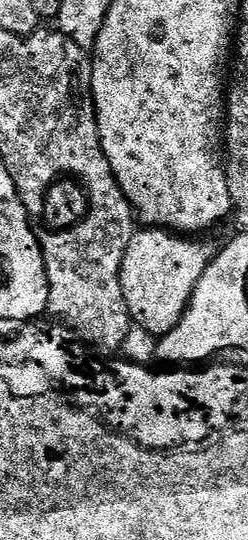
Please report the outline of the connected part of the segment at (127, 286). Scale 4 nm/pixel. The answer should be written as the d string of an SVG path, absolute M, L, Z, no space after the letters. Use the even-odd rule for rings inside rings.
M151 226L146 230L136 231L121 262L119 281L131 319L156 338L179 325L179 319L185 314L195 287L201 282L205 270L217 253L215 248L198 244L195 240L198 239L184 238L170 230Z

